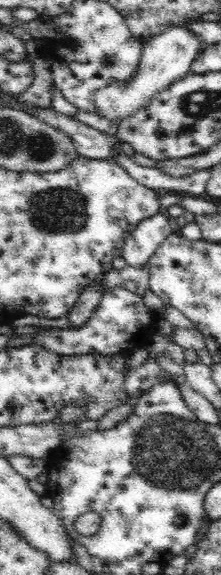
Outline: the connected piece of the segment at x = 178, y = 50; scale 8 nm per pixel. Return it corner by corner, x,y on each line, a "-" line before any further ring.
171,26
162,32
150,37
142,43
141,61
137,67
137,75
129,83
113,83
100,90
94,101
102,114
101,117
112,121
123,121
137,113
137,109
145,107
149,99
157,93
168,88
168,85
177,78
184,76
190,67
191,60
201,49
199,34
185,26

